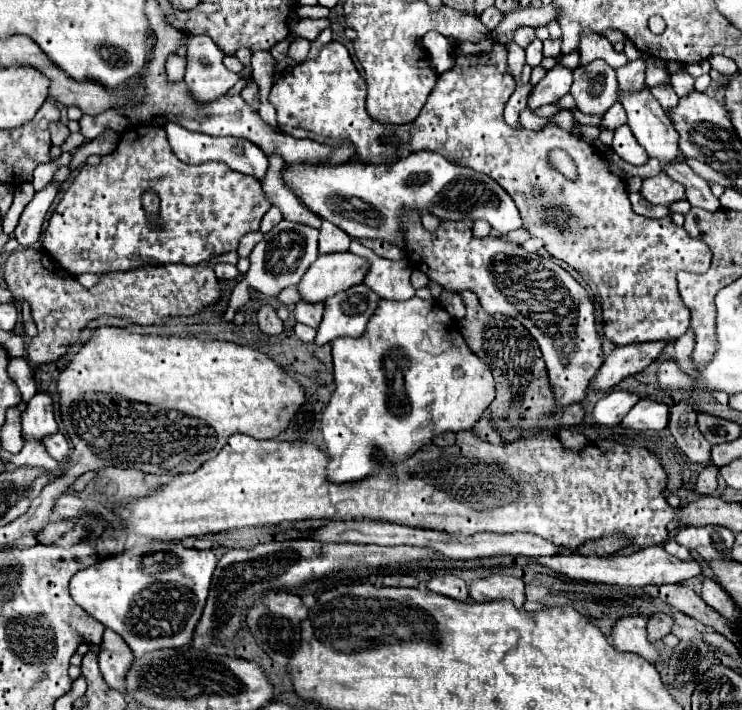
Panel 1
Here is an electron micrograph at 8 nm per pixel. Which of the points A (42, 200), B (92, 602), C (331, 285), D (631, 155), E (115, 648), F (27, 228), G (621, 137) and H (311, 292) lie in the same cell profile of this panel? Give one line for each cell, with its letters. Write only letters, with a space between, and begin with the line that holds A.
A F
B
C H
D G
E

